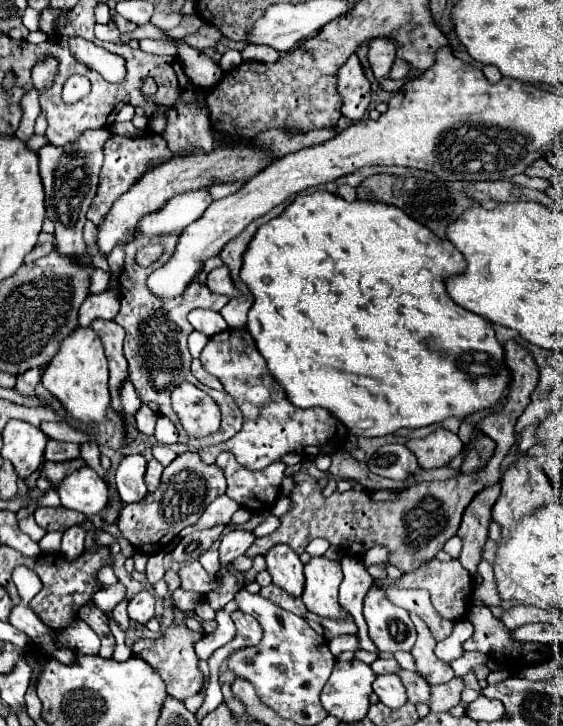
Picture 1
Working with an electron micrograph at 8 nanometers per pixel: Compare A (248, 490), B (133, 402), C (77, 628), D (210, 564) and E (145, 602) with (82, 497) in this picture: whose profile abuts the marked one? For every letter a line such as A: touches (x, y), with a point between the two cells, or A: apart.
A: apart
B: apart
C: apart
D: apart
E: apart

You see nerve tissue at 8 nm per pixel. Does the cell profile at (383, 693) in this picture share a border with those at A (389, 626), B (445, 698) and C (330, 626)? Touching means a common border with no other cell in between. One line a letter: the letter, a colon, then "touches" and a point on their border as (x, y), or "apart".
A: apart
B: apart
C: apart

